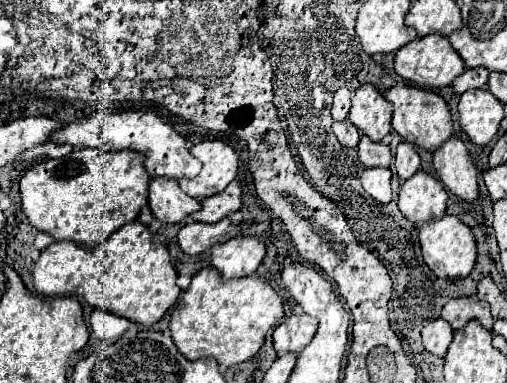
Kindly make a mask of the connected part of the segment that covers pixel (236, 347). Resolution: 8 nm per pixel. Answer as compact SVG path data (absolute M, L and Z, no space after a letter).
M215 268L199 270L191 286L181 294L171 312L171 338L187 360L213 356L225 366L253 358L265 342L265 334L283 318L283 302L277 292L259 278L225 280Z

